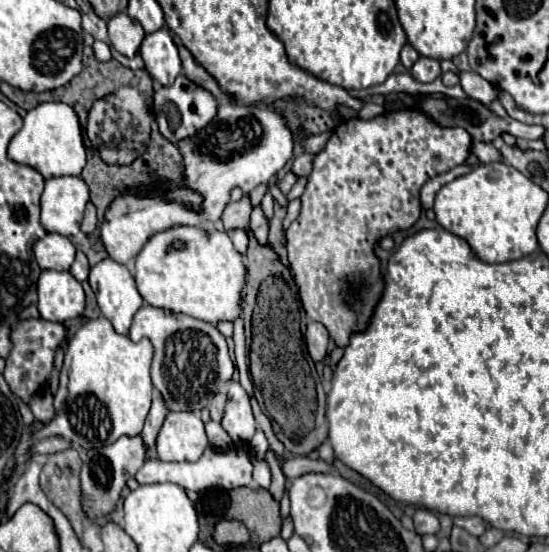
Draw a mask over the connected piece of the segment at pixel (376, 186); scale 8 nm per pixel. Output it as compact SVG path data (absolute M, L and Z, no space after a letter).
M413 107L387 111L375 119L341 121L325 149L315 155L313 171L301 195L301 213L287 229L289 267L299 287L303 309L311 321L325 325L335 347L345 349L353 333L371 325L373 313L383 297L385 275L375 255L375 243L385 235L409 229L421 215L419 189L431 177L465 163L471 153L471 135L463 127L443 127Z

